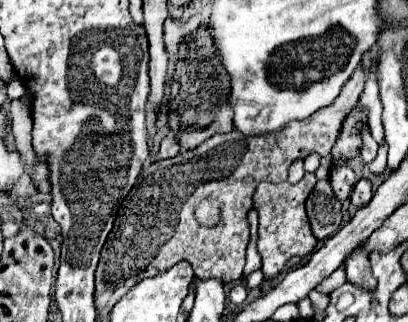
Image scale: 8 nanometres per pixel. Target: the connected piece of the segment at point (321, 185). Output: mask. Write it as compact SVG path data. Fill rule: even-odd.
M317 182L315 192L307 198L307 216L317 240L327 240L341 228L343 206L329 182Z

